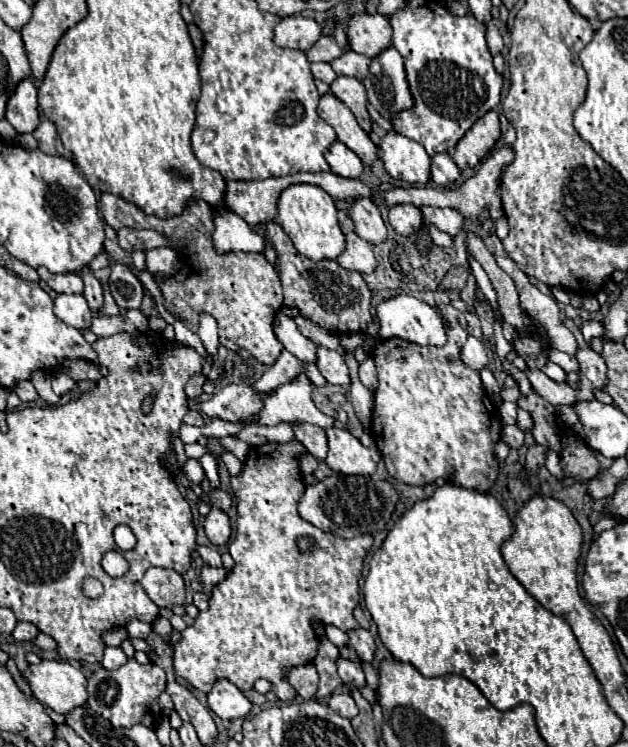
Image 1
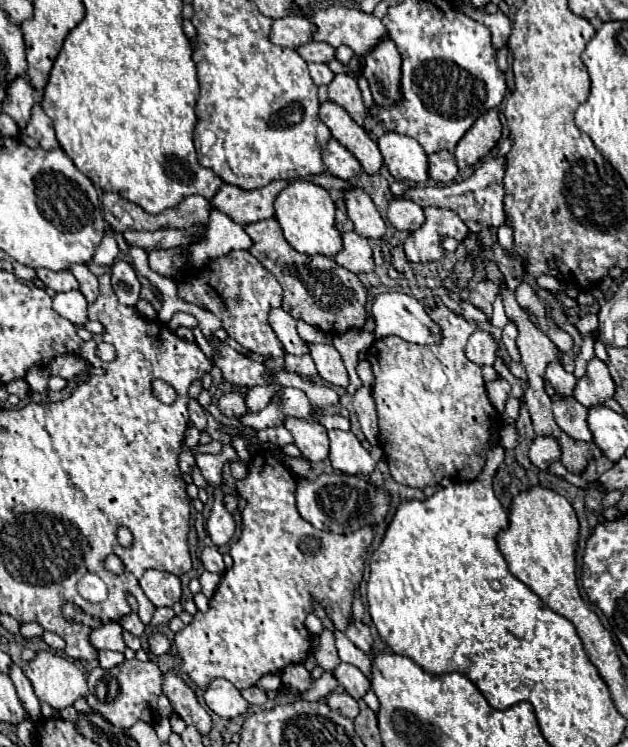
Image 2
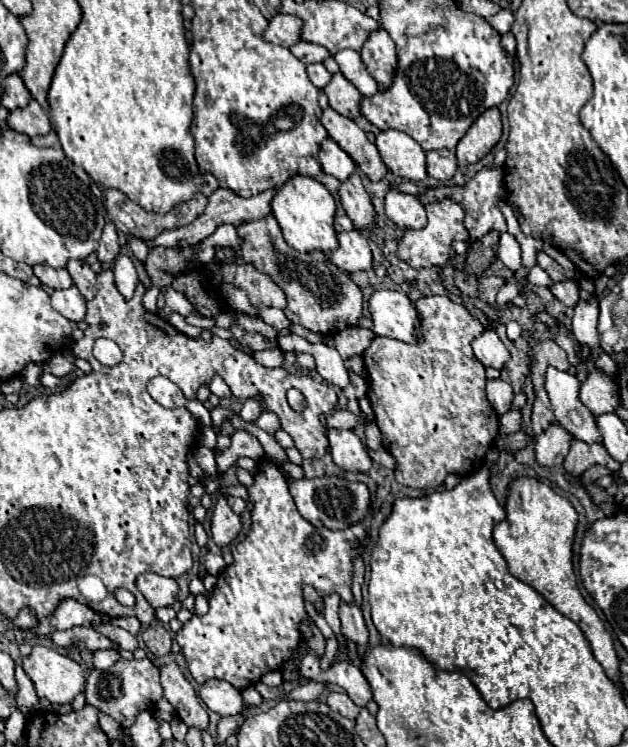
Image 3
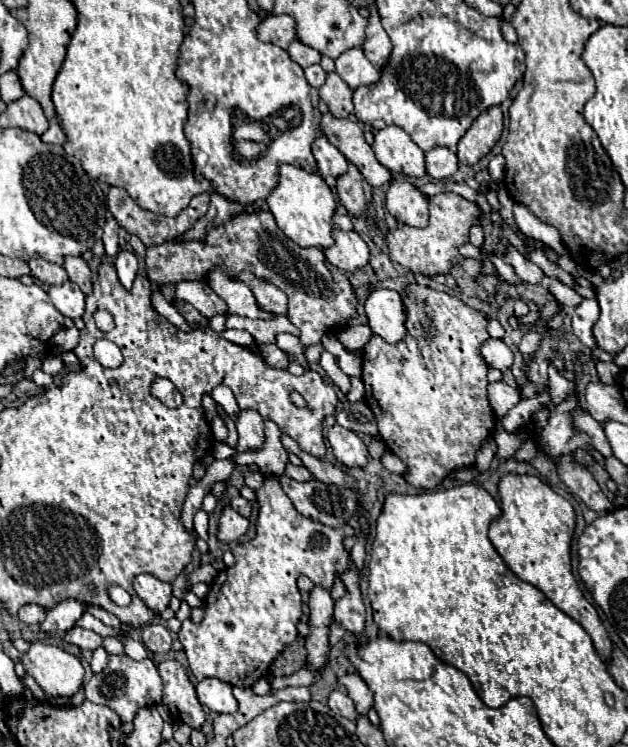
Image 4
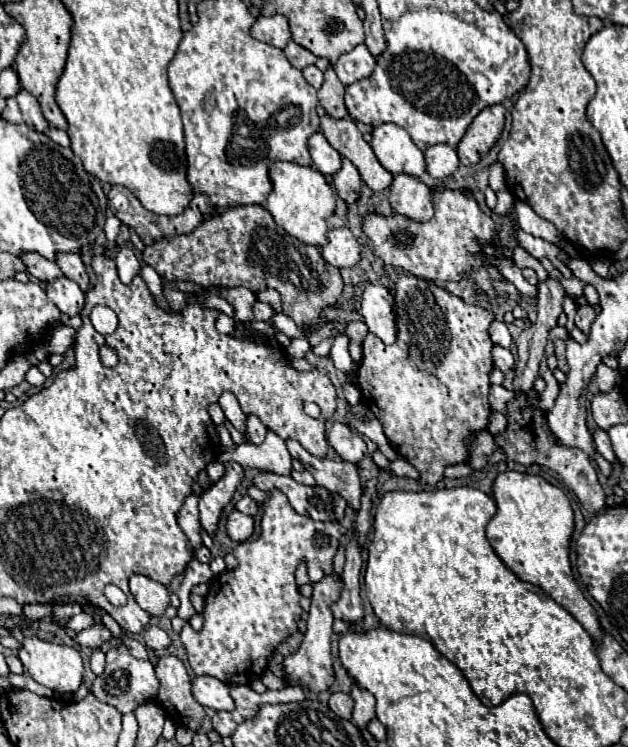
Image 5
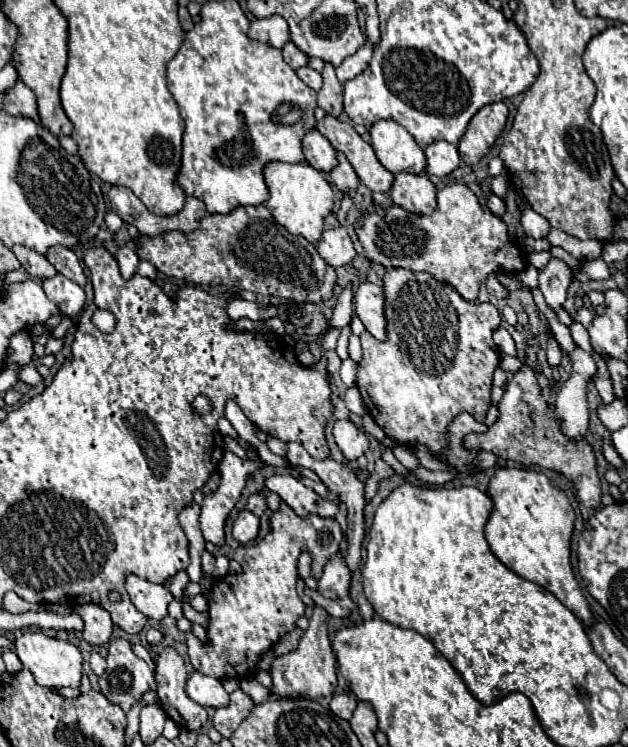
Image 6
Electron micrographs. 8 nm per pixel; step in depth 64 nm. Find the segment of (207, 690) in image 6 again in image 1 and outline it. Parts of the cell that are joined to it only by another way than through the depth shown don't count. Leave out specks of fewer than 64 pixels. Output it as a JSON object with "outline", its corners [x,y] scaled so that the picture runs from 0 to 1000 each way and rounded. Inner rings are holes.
{"outline":[[[347,910],[338,918],[331,929],[331,945],[344,959],[357,964],[389,961],[401,948],[398,937],[363,910]]]}

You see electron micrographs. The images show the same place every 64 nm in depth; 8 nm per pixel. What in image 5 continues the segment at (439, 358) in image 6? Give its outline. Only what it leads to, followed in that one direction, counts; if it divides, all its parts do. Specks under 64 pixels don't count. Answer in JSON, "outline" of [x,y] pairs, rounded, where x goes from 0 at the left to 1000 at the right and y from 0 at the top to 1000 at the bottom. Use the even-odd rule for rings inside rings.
{"outline":[[[634,364],[624,375],[627,380],[627,420],[631,420],[631,458],[615,463],[605,452],[592,450],[592,447],[583,447],[580,458],[576,458],[576,469],[580,469],[580,479],[576,485],[570,487],[570,498],[567,498],[567,509],[570,509],[570,519],[576,525],[576,541],[586,544],[596,557],[605,562],[608,573],[611,573],[611,581],[615,586],[621,589],[624,600],[640,608],[662,629],[669,629],[669,648],[697,648],[704,643],[704,632],[713,621],[732,621],[745,613],[745,600],[742,600],[742,584],[752,578],[752,576],[768,576],[774,573],[777,568],[777,557],[780,557],[780,541],[777,541],[777,522],[780,522],[780,498],[787,493],[783,487],[783,455],[780,455],[780,434],[790,428],[787,426],[787,418],[777,415],[777,412],[768,412],[768,410],[758,410],[758,407],[742,407],[739,402],[732,402],[729,396],[717,394],[710,386],[697,383],[694,378],[688,375],[678,375],[678,372],[666,372],[666,369],[656,369],[656,367],[643,367],[643,364]]]}

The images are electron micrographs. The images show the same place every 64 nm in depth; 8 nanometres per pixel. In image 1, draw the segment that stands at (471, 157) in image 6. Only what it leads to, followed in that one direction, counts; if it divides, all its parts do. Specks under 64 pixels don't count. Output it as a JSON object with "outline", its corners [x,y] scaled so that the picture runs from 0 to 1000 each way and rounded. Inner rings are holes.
{"outline":[[[787,147],[774,150],[758,166],[732,185],[723,203],[723,217],[729,225],[755,225],[764,220],[777,203],[787,198],[787,193],[796,185],[796,161]]]}

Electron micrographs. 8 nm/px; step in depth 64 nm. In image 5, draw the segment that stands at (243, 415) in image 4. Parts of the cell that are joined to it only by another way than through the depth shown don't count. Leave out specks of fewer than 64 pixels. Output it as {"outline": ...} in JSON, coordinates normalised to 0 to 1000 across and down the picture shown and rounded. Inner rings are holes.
{"outline":[[[395,557],[395,581],[404,594],[417,594],[424,586],[424,578],[427,578],[427,573],[420,573],[420,568],[414,568],[414,562],[408,562],[408,557]]]}

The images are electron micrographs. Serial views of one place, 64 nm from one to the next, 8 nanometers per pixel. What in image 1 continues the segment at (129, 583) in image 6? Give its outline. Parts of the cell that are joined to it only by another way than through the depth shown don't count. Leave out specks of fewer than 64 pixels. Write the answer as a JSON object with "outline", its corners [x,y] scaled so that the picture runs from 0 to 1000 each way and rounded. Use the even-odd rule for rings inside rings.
{"outline":[[[236,760],[223,779],[248,811],[274,814],[280,809],[293,809],[293,779],[283,766],[264,760]]]}

